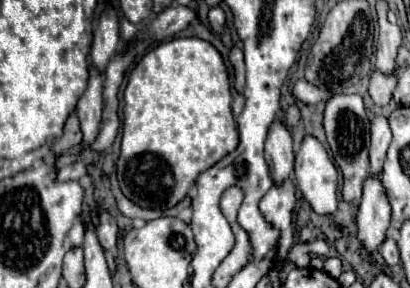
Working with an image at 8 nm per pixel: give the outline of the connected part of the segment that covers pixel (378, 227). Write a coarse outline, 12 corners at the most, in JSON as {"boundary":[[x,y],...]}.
{"boundary":[[379,175],[363,181],[359,239],[377,251],[387,235],[391,205]]}

